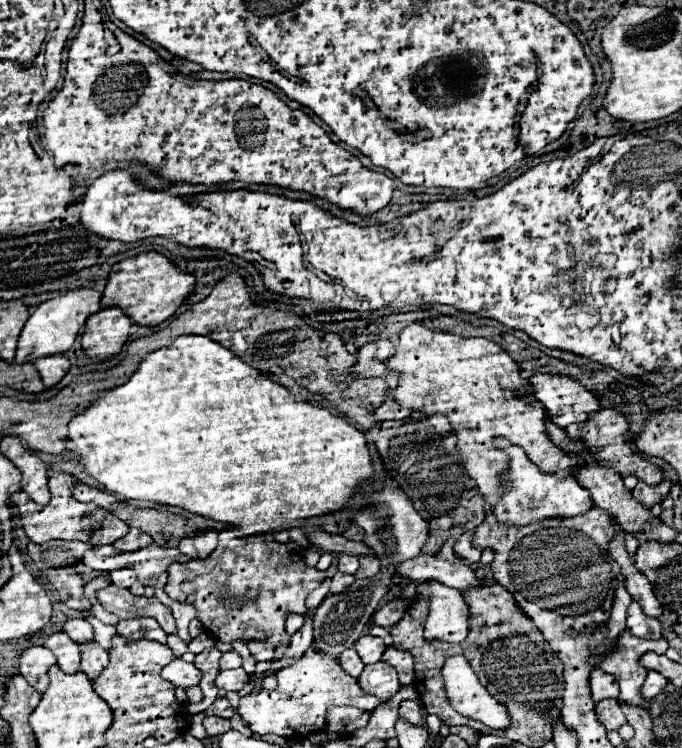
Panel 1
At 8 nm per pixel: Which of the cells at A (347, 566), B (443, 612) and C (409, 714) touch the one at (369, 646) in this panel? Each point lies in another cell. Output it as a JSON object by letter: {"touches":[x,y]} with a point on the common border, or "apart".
{"A":"apart","B":"apart","C":"apart"}

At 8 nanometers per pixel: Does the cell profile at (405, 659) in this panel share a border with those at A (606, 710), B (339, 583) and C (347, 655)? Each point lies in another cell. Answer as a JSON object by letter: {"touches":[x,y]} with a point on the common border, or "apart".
{"A":"apart","B":"apart","C":"apart"}

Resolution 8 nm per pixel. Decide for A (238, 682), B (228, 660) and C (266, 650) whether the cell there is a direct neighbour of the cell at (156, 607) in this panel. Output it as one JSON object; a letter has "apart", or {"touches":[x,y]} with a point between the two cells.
{"A":"apart","B":"apart","C":"apart"}

